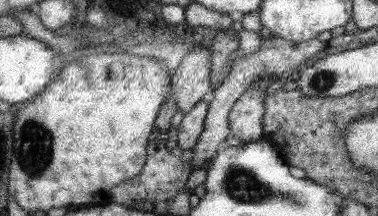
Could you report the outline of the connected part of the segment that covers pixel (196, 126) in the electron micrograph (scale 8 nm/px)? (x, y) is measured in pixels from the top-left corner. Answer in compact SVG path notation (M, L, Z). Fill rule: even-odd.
M206 92L202 99L184 114L181 124L178 126L177 146L187 150L193 148L197 143L207 113L209 101L212 99L212 92Z

